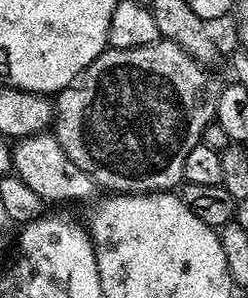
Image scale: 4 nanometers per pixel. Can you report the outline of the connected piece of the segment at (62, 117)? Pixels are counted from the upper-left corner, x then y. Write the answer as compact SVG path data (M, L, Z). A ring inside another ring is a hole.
M161 38L159 43L142 45L134 49L118 49L108 47L96 60L88 66L70 85L66 85L55 96L54 99L54 134L63 149L66 149L67 156L75 165L81 167L86 173L92 175L101 188L109 187L107 190L112 193L143 193L145 191L172 191L181 186L184 179L184 166L186 156L190 149L194 149L196 143L201 142L204 137L204 130L208 123L213 122L216 117L216 106L220 96L221 80L216 80L211 75L205 64L199 63L190 53L186 53L169 39Z

